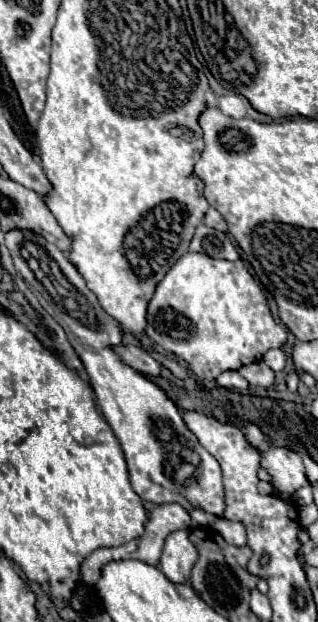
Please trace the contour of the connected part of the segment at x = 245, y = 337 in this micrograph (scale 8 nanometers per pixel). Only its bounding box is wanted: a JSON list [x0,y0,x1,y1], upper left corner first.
[145,251,287,381]

